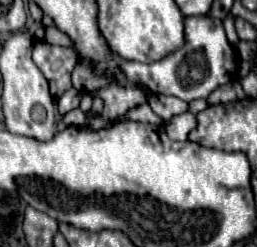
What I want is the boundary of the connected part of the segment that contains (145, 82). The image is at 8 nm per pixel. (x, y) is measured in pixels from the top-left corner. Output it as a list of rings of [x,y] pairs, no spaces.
[[[190,16],[186,18],[184,26],[186,26],[184,28],[186,44],[176,52],[168,54],[166,58],[152,64],[120,60],[120,66],[126,78],[132,84],[144,86],[154,94],[172,94],[186,102],[192,102],[196,98],[208,98],[210,92],[214,92],[218,86],[232,82],[236,78],[240,60],[236,50],[230,46],[226,38],[222,20],[210,18],[210,16]]]

